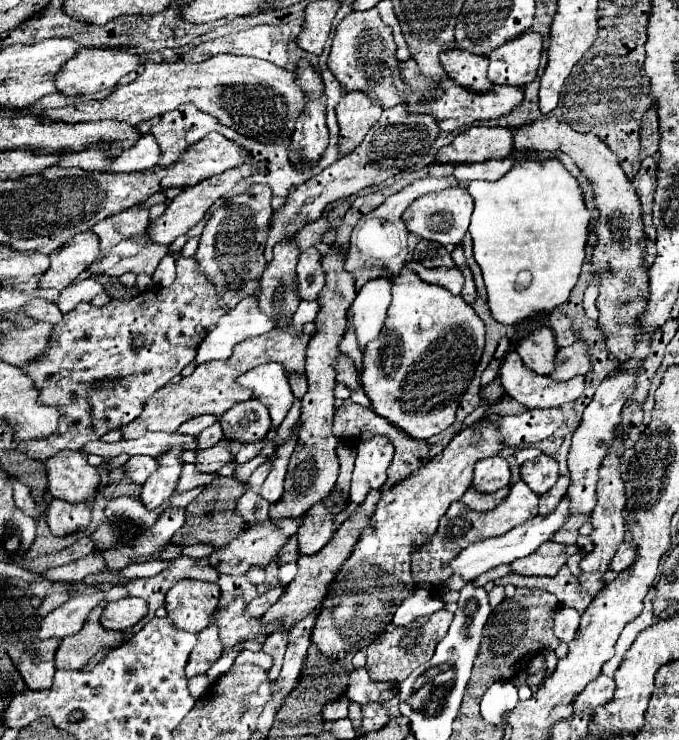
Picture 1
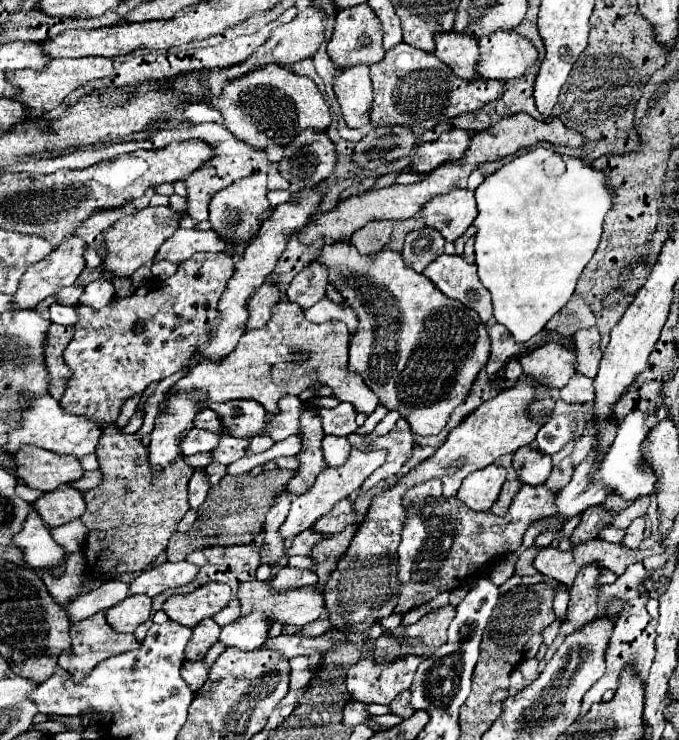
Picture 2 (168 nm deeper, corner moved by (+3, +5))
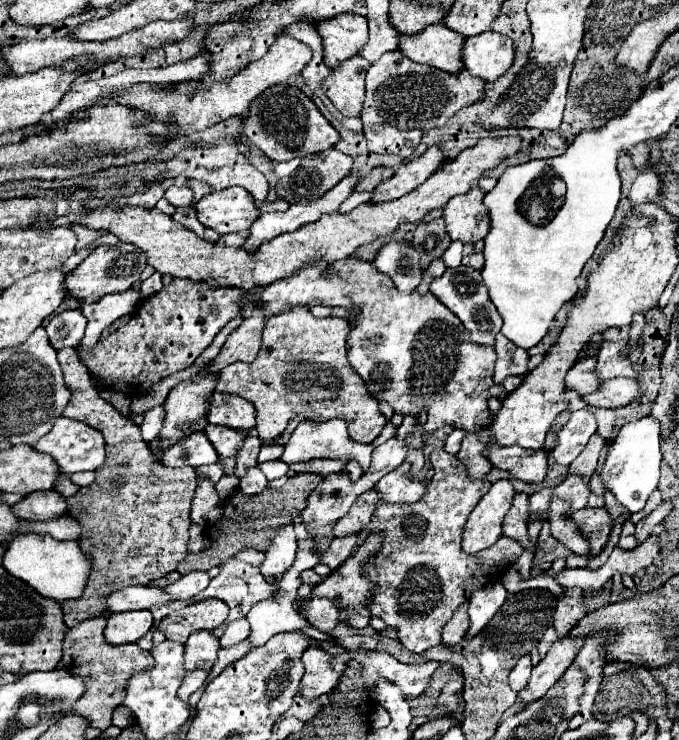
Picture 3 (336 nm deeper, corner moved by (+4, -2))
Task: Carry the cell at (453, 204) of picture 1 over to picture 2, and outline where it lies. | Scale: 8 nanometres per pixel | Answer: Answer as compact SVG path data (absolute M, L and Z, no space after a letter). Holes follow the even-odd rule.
M451 190L445 196L435 196L423 208L425 224L437 228L445 240L457 240L477 218L473 190Z

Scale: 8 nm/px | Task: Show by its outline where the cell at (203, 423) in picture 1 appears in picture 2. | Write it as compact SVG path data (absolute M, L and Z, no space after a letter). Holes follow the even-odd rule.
M205 408L205 410L201 410L197 414L195 428L203 428L203 430L211 430L215 434L223 434L223 426L221 426L219 416L213 410L209 410L209 408Z

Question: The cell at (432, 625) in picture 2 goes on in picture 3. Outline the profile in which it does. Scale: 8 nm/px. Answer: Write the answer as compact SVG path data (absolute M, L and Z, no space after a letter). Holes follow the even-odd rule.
M462 603L454 611L452 619L444 625L444 631L442 631L442 643L444 645L458 645L464 639L464 633L468 629L468 613L466 613L466 609L468 609L468 603Z

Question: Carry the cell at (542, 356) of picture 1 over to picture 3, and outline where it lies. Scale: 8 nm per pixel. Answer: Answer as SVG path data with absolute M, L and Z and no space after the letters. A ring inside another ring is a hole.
M592 357L576 361L574 367L566 373L566 389L576 391L578 395L592 393L600 385L600 381L596 379L596 373L594 373L594 365L596 363Z

